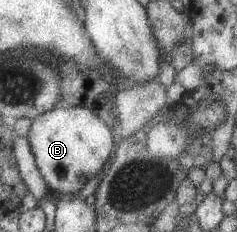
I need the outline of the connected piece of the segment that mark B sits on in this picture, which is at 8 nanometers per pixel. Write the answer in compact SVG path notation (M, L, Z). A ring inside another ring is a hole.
M59 105L31 121L27 137L34 149L36 162L56 195L81 190L86 180L103 171L115 149L112 127L94 110Z

